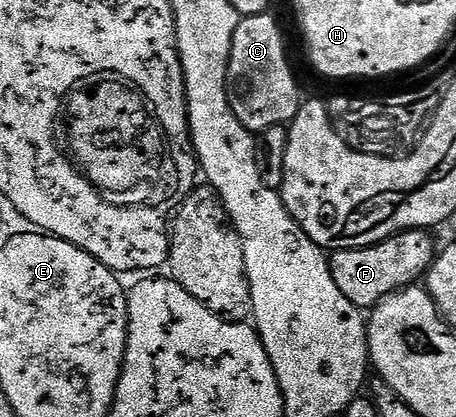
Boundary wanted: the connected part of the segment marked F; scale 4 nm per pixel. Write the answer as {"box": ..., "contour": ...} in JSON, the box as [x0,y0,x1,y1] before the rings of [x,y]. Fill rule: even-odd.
{"box":[328,229,438,311],"contour":[[[406,229],[370,247],[337,249],[328,258],[328,270],[334,275],[334,283],[338,283],[338,291],[361,311],[368,311],[399,289],[417,284],[427,274],[438,256],[438,245],[432,242],[432,236],[423,229]]]}

